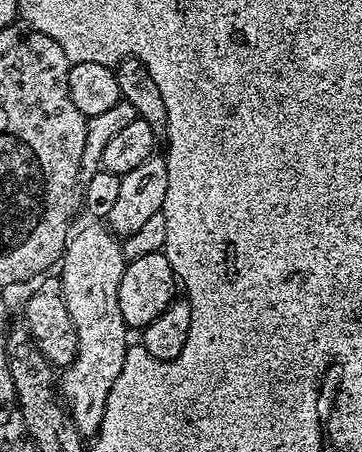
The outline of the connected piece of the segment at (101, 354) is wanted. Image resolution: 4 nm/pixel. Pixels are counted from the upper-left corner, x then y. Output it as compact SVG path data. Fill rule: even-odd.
M86 224L83 230L75 229L69 235L60 259L62 295L76 328L78 351L60 374L60 394L70 412L70 419L83 436L97 434L104 420L108 392L124 368L128 349L128 327L120 316L120 280L126 271L127 255L122 255L123 243L102 224Z

